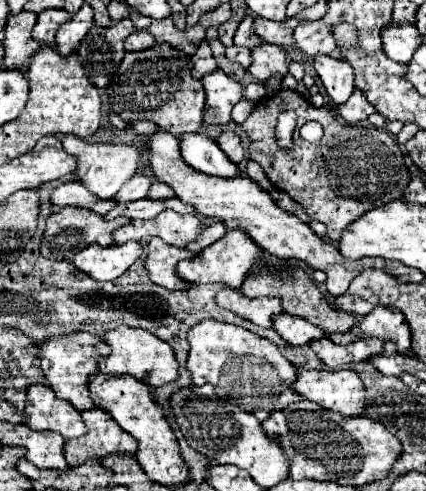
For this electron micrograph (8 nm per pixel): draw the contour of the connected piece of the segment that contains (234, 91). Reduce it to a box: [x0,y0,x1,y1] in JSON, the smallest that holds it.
[202,69,244,123]

